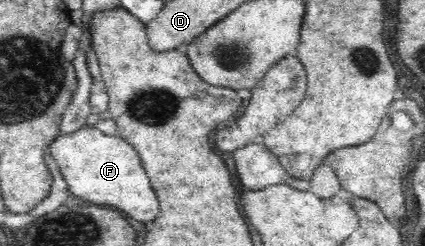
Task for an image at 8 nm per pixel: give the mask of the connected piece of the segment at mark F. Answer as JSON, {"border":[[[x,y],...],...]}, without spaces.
{"border":[[[83,127],[51,140],[49,152],[68,184],[71,194],[81,200],[107,204],[123,210],[137,222],[149,222],[159,216],[159,202],[145,176],[137,152],[116,135],[105,135],[97,127]]]}

